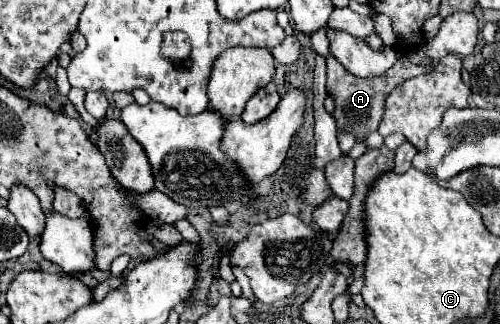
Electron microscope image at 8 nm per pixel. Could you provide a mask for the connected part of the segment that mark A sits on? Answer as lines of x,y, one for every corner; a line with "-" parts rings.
326,56
326,64
328,64
328,82
326,82
326,90
328,94
334,98
334,120
338,130
350,132
352,136
356,136
358,140
366,138
370,132
378,130
378,124
382,120
384,114
384,100
386,96
404,80
414,78
414,76
422,76
422,74
430,74
434,72
434,66
416,66
412,64
408,58
398,60
388,74
376,76
376,78
358,78
354,74
348,74
348,70
344,70
344,66
340,66
338,60
334,60
332,56

